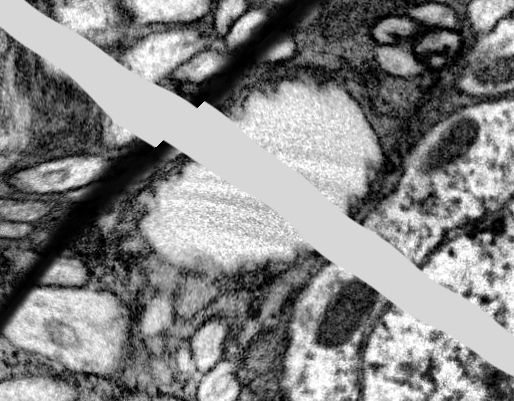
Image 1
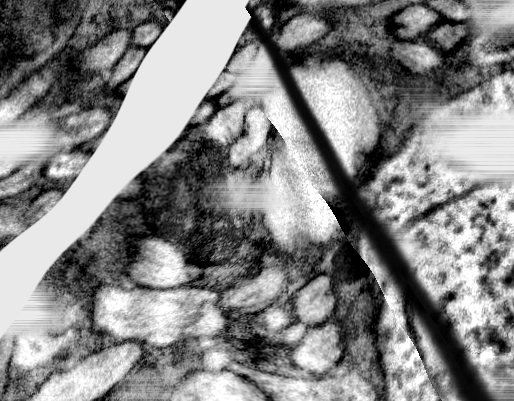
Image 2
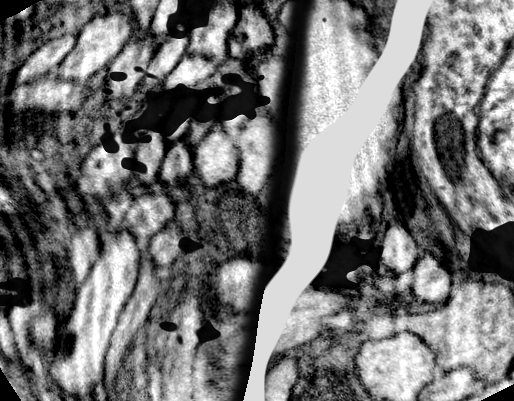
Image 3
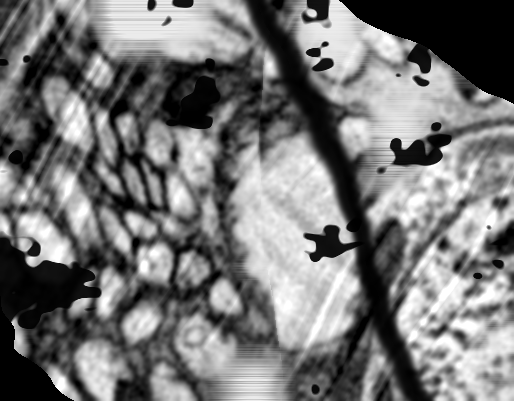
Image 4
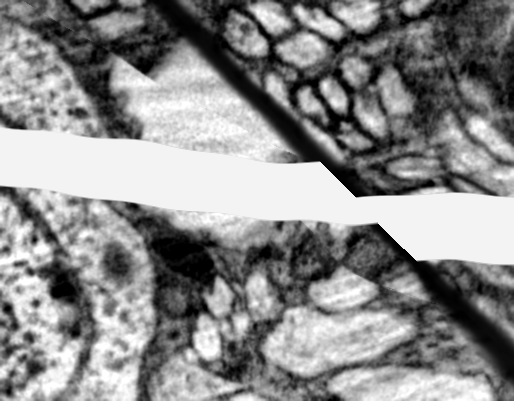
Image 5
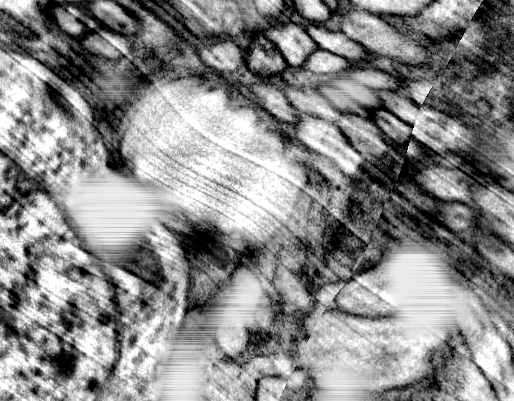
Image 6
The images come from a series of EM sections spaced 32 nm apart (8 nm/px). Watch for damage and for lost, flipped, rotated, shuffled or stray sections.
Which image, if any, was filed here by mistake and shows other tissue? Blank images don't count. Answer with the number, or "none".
none

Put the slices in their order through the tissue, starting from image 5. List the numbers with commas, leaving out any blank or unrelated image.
5, 2, 3, 6, 4, 1

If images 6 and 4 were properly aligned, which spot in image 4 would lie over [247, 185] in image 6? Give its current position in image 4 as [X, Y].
[295, 200]

